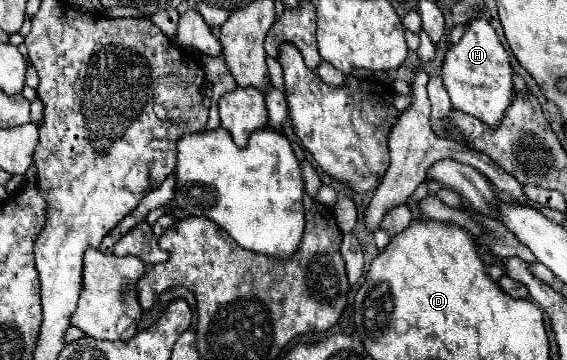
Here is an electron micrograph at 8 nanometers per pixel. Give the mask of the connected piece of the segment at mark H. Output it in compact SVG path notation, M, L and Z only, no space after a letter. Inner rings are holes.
M486 20L470 22L462 40L450 46L442 66L442 82L454 110L470 114L490 128L498 128L514 98L514 82L508 52L502 48L494 28Z

